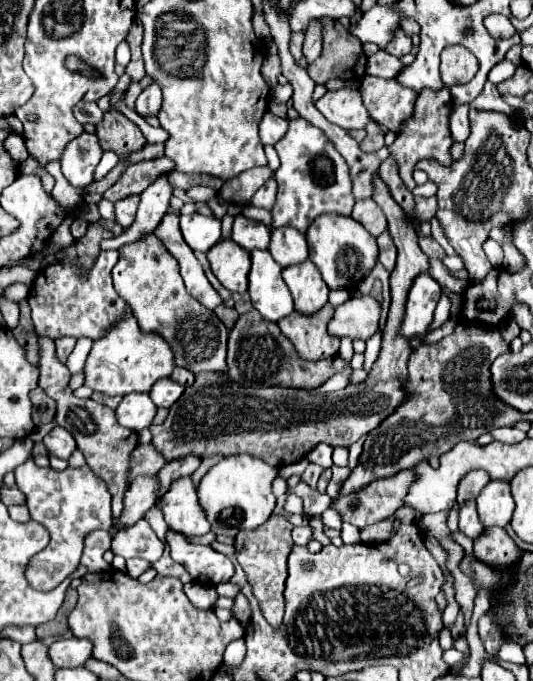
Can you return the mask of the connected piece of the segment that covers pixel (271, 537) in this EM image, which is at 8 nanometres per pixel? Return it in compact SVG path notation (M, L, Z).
M272 515L268 523L264 523L260 529L248 531L248 533L238 533L234 547L236 547L236 557L238 563L242 565L248 583L252 585L252 593L260 603L264 619L272 625L278 627L284 615L284 581L286 581L286 561L288 553L292 551L292 529L294 525L280 515Z

